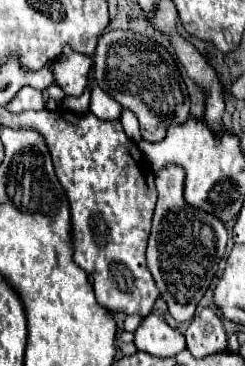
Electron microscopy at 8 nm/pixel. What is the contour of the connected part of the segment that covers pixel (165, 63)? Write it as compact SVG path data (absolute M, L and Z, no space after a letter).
M108 31L98 39L96 53L96 83L116 99L124 109L130 109L140 121L144 141L160 141L170 125L182 125L188 119L190 99L186 83L174 57L156 39L134 31Z

